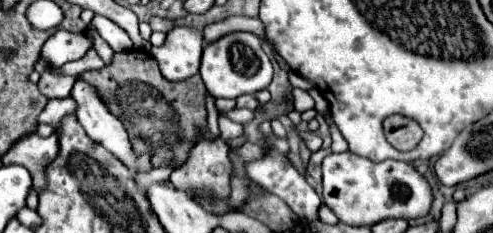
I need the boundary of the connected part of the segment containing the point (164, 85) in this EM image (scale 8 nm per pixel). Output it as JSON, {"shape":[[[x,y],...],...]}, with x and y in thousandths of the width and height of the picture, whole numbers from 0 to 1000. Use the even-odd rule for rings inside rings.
{"shape":[[[258,215],[237,223],[237,258],[209,283],[205,300],[168,309],[160,343],[185,361],[201,395],[217,464],[249,524],[270,601],[298,618],[310,670],[306,687],[314,695],[310,712],[339,712],[339,695],[347,687],[351,687],[347,712],[371,704],[379,678],[379,644],[396,618],[400,549],[412,549],[416,584],[428,592],[428,575],[420,567],[420,472],[416,472],[420,378],[404,318],[371,352],[343,352],[339,335],[331,335],[314,249],[306,249],[290,215]],[[241,378],[254,378],[249,421],[245,403],[237,412]]]}

